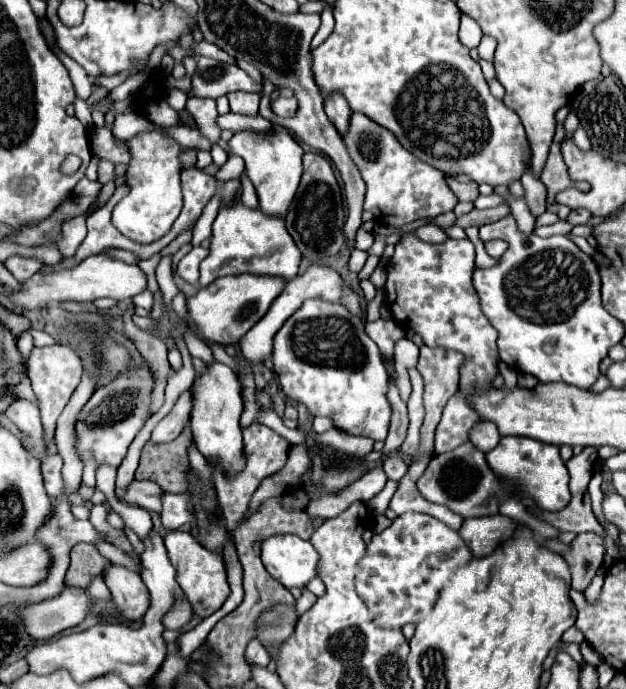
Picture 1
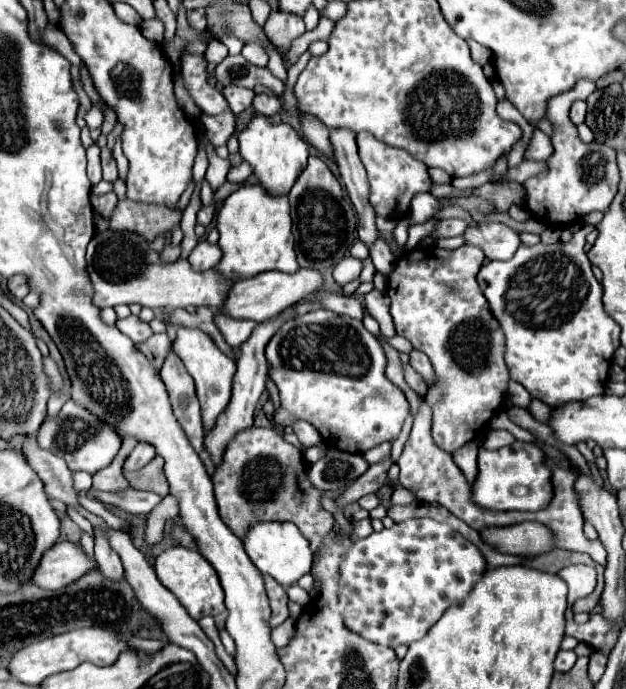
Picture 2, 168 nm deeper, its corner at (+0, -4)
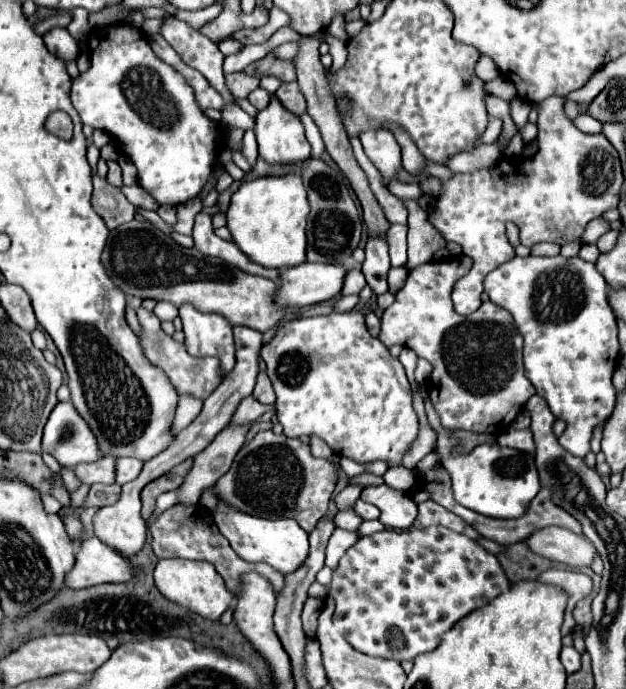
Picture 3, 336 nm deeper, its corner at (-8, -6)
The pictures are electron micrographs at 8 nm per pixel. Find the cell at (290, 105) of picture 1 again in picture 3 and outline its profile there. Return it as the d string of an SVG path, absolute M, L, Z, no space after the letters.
M261 87L253 89L253 93L249 93L249 97L247 97L247 101L249 101L255 109L267 107L267 105L269 105L269 99L271 99L271 93L267 93L267 91L261 89Z

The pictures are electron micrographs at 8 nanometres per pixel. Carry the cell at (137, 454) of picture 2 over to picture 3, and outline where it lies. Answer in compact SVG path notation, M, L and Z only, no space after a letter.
M131 457L117 459L117 477L115 477L115 483L117 485L125 485L125 483L133 481L141 473L141 467L143 467L143 461L139 461L139 459L131 459Z

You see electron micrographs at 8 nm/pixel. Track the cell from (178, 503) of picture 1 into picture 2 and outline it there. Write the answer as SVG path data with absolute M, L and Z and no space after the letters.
M93 489L89 493L95 495L103 503L111 503L111 505L121 507L127 513L145 513L145 515L149 515L161 503L159 495L147 493L147 491L137 491L137 489L133 489L133 491L127 489L123 495L121 493L117 493L117 495L105 495L105 493L97 493Z

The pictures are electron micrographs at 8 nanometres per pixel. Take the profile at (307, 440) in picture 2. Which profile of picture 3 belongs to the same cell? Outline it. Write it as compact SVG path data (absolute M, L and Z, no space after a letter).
M315 437L311 439L311 453L315 457L325 457L325 459L329 459L333 455L333 451L329 449L329 445L323 439L315 439Z

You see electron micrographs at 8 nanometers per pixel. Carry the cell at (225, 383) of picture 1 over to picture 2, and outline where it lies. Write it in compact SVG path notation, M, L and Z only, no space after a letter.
M181 327L177 331L177 339L173 345L175 353L181 357L183 365L187 367L189 375L195 379L195 389L197 389L197 399L201 405L201 419L203 427L209 433L217 421L217 417L227 409L229 397L231 397L231 387L233 387L233 375L235 375L235 361L225 357L217 345L211 341L209 335L205 335L199 329L187 329Z

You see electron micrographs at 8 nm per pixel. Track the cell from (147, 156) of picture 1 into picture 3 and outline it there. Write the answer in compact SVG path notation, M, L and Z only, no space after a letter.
M109 25L89 35L89 49L91 49L91 67L89 71L73 79L71 87L71 101L83 125L103 129L119 145L125 145L119 149L137 167L137 183L159 205L179 205L197 197L215 169L227 129L221 123L215 123L209 117L205 117L205 113L195 101L193 87L187 85L181 73L177 73L171 65L163 63L151 51L149 41L141 31L129 25Z

